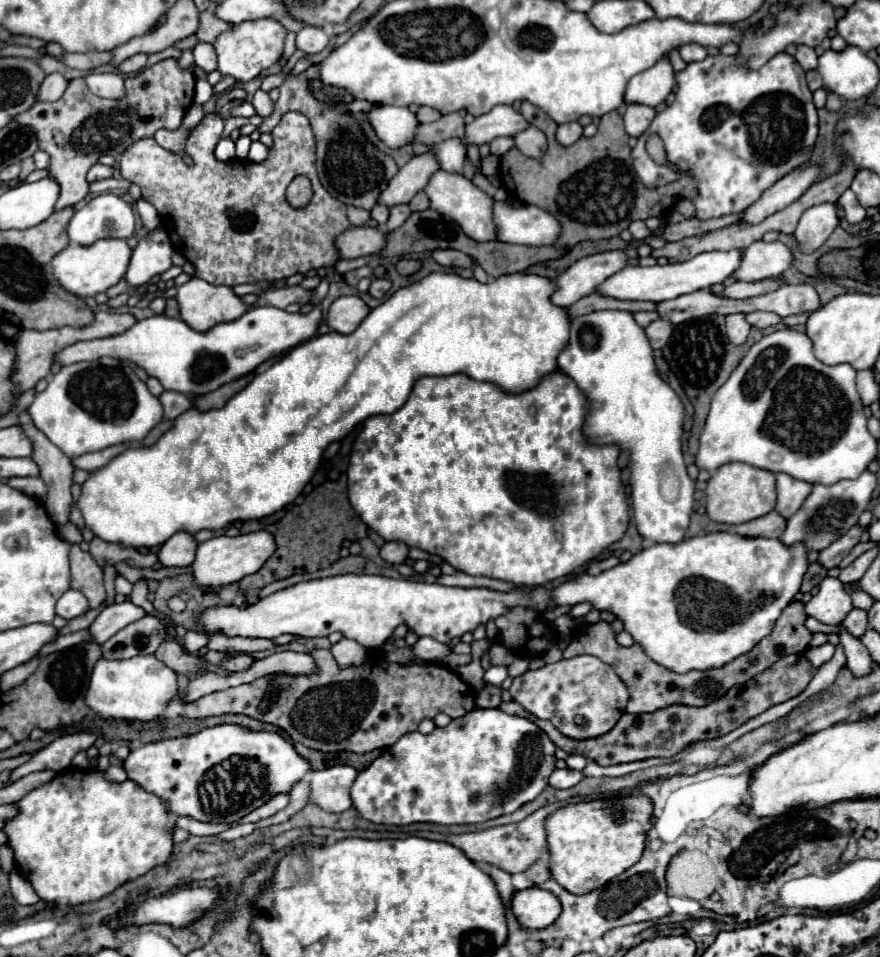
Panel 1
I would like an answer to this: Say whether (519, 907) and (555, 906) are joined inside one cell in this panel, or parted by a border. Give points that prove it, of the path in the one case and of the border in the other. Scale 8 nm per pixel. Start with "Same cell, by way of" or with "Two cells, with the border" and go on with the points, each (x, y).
Same cell, by way of (534, 905)

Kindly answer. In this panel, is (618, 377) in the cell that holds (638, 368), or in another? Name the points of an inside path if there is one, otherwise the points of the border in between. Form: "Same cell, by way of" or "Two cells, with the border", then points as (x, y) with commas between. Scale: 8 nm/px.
Same cell, by way of (628, 372)

